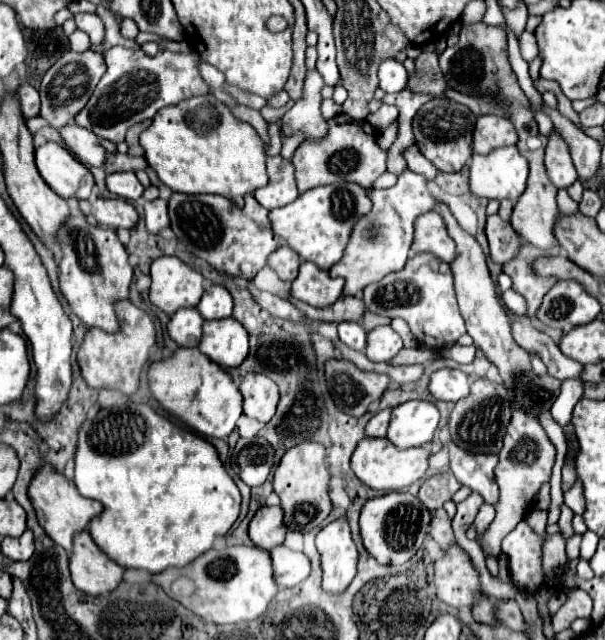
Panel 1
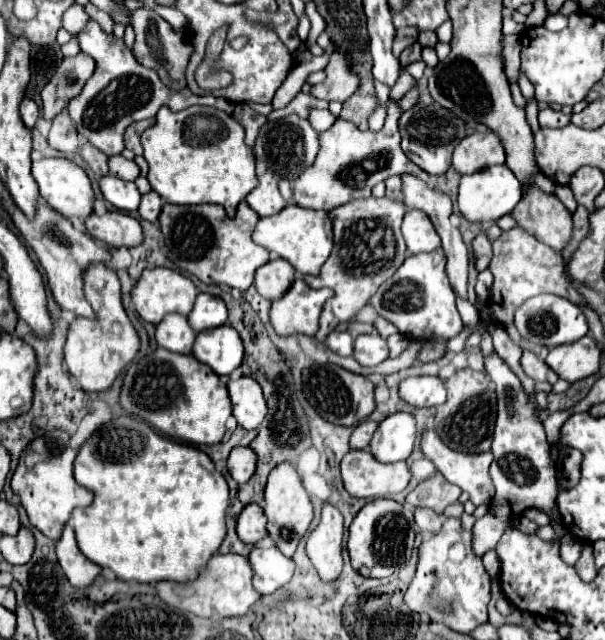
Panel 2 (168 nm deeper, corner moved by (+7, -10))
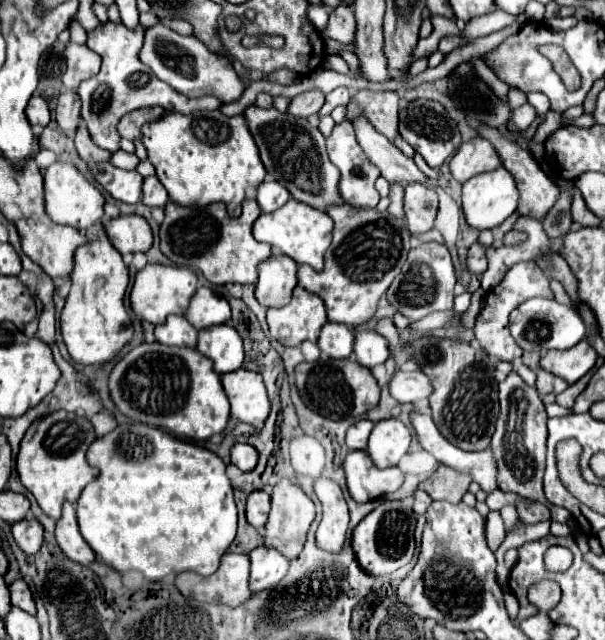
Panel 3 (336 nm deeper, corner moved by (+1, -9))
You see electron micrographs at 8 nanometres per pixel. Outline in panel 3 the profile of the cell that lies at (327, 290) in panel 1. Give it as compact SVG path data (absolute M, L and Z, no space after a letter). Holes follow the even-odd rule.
M302 287L294 289L290 303L284 307L268 309L270 335L286 347L296 347L302 341L316 341L326 321L322 299Z

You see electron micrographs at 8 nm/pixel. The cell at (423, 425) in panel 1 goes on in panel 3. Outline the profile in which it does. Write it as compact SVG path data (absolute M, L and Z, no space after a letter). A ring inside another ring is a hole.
M398 419L378 421L370 433L366 453L378 469L398 465L402 455L408 451L410 437L410 429Z

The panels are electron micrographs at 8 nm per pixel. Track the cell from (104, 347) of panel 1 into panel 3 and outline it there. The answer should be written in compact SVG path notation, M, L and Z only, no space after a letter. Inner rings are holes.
M100 229L96 239L90 239L88 245L80 245L74 251L72 287L60 313L60 331L72 359L82 365L102 365L132 339L134 329L124 309L126 287L128 267L124 265L122 255L108 241L106 231Z

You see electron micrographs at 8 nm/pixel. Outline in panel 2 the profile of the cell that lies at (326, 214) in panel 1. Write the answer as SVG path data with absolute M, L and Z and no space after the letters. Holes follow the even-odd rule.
M286 206L274 216L260 218L254 230L254 242L268 248L272 254L288 260L302 276L318 276L322 264L332 252L332 218L326 210L308 210L300 206Z

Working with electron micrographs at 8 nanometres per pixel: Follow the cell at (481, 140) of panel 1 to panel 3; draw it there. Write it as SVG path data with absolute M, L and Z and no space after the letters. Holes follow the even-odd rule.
M474 137L466 143L462 143L456 151L456 155L450 159L450 173L458 183L466 183L468 179L494 171L502 165L498 153L490 145L490 141L484 141L482 137Z

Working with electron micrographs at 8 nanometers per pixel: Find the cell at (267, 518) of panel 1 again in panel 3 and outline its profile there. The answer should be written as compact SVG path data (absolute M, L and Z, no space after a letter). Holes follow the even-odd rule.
M260 489L260 491L252 491L248 495L248 503L246 503L246 519L250 525L262 529L266 519L268 519L268 511L270 511L270 493Z

